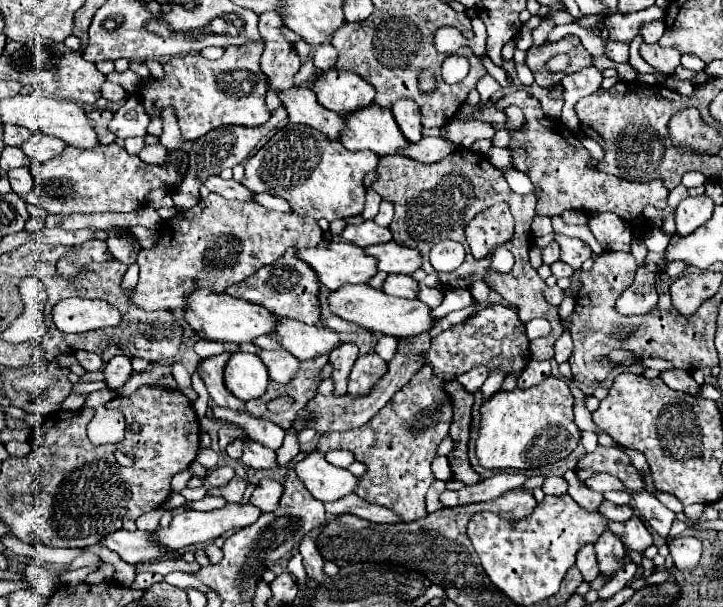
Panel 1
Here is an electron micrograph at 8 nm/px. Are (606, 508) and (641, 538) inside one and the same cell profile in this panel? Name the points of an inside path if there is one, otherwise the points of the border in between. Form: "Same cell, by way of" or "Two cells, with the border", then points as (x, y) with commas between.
Two cells, with the border (607, 521), (625, 523), (627, 522), (627, 520), (630, 520), (634, 515)

